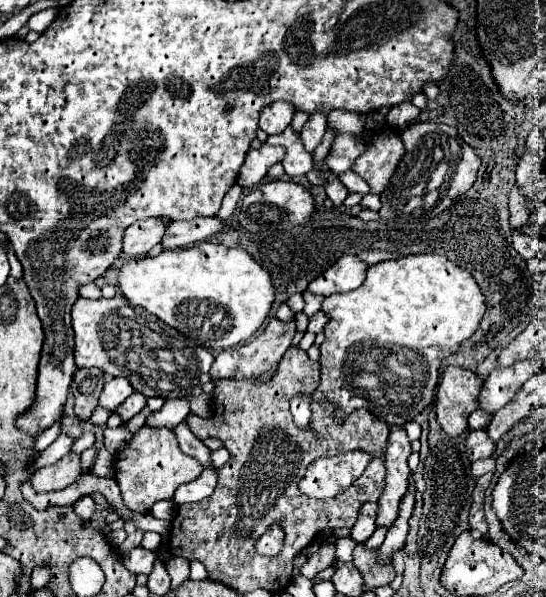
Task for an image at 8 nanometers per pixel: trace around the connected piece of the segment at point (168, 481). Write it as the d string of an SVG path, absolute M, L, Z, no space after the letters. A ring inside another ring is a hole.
M148 425L140 427L134 433L130 445L116 455L114 465L116 465L116 483L120 487L124 505L134 513L138 511L140 515L150 513L156 501L172 499L174 491L180 485L198 479L204 469L194 457L188 457L180 451L172 429L166 429L166 427L156 429Z

